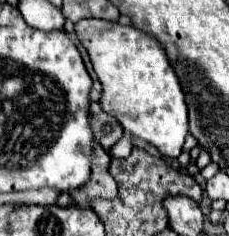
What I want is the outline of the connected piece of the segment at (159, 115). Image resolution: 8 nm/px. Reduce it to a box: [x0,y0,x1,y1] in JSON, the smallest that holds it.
[75,18,189,158]

